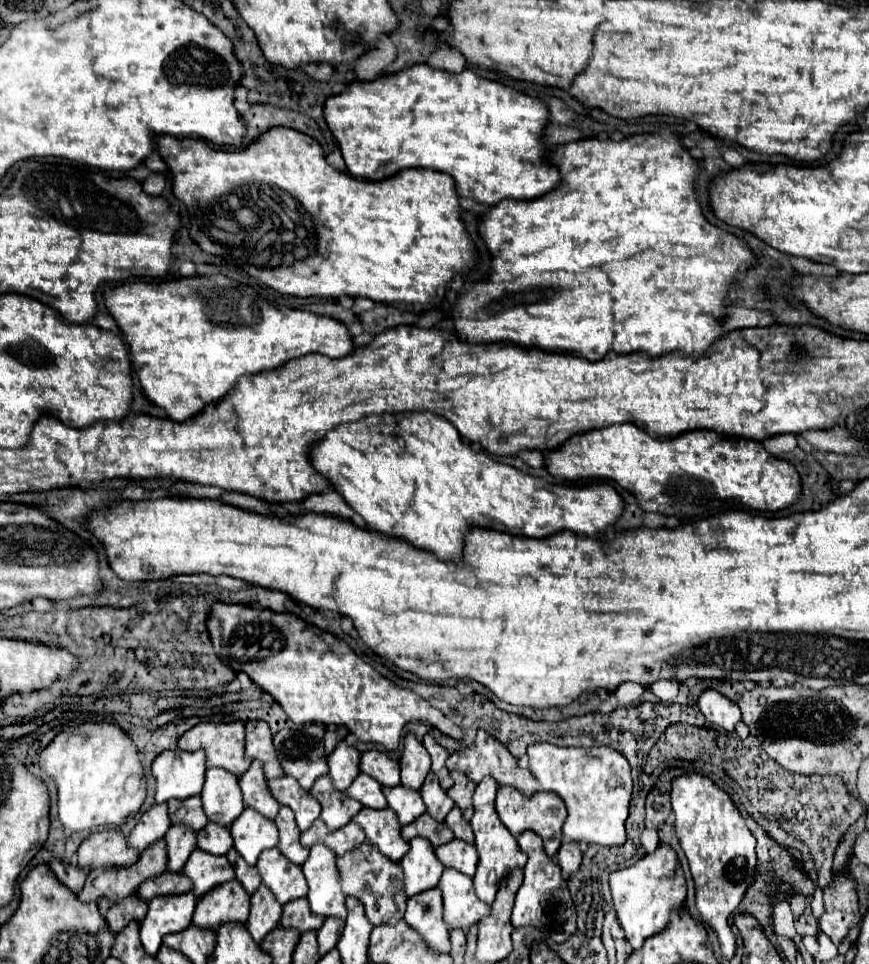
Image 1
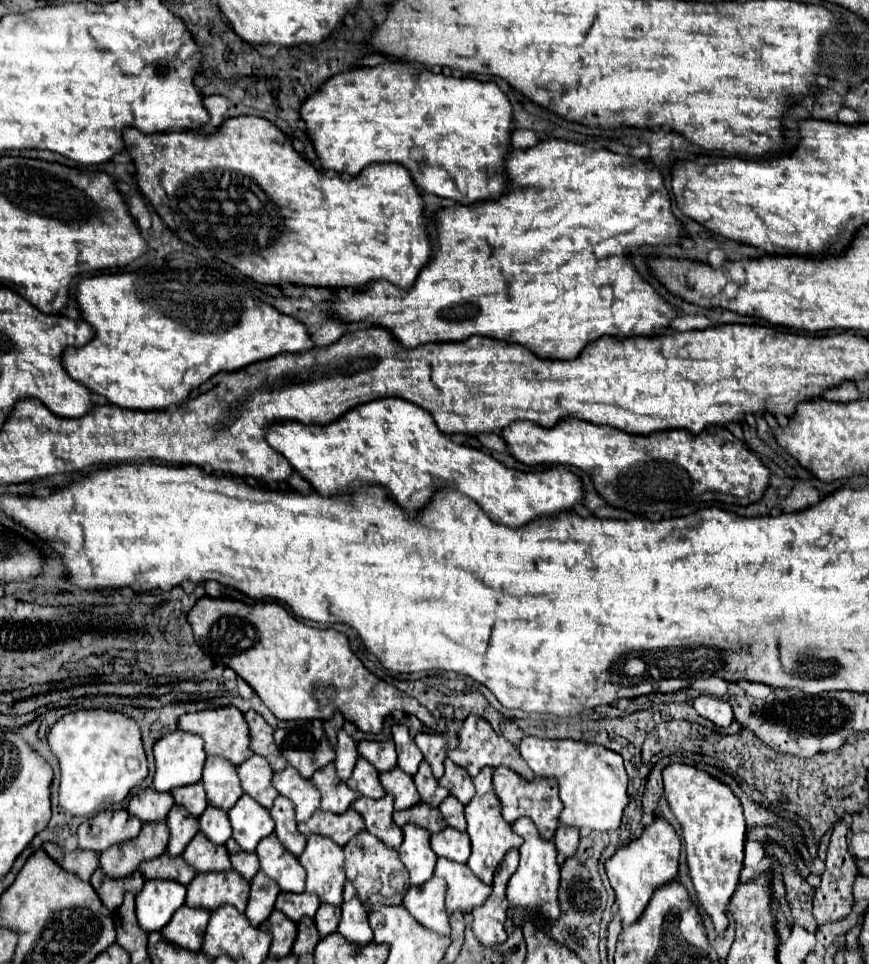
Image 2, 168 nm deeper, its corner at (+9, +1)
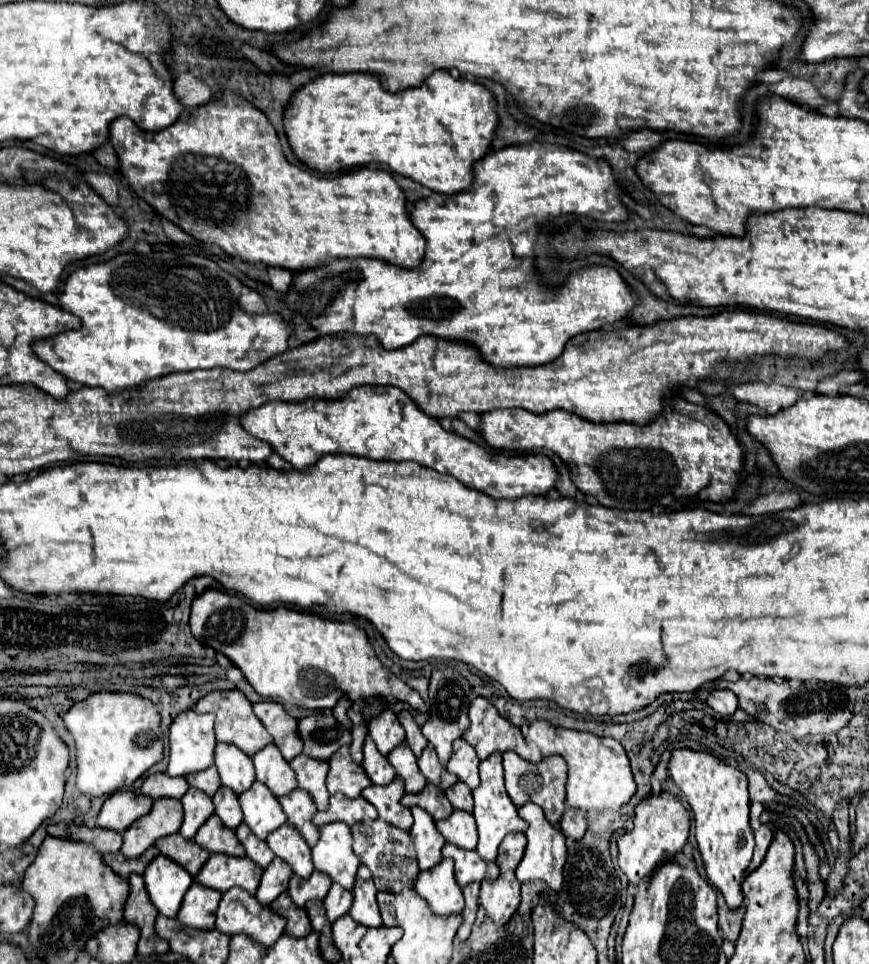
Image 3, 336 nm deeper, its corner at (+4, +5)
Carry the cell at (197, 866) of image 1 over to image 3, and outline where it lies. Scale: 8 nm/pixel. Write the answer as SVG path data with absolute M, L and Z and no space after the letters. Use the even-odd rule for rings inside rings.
M212 814L200 826L194 840L208 852L222 852L228 856L244 856L246 854L244 846L236 838L236 832L232 828L226 828L216 814Z

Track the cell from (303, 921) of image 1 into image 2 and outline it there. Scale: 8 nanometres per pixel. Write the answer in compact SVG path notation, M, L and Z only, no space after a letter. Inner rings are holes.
M281 892L275 902L275 910L281 910L293 922L299 922L303 916L313 918L317 908L319 908L319 898L315 894L305 894L305 892L301 894Z

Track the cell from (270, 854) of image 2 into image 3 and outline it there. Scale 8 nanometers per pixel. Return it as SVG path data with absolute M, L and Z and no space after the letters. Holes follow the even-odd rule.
M290 824L280 826L272 834L268 834L266 842L276 856L280 856L282 860L286 860L292 866L294 874L298 874L300 878L310 878L310 874L314 870L310 846L304 842L302 834L298 834L298 830L294 826L290 826Z

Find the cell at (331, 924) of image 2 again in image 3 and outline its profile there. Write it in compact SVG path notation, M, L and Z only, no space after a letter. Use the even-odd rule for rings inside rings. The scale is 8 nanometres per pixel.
M332 884L330 892L324 898L324 906L326 906L326 916L330 922L338 920L342 914L346 914L352 906L352 892L344 890L338 884Z

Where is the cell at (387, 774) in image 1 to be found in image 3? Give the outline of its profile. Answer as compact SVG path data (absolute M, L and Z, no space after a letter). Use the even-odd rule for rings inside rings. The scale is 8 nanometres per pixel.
M384 708L376 718L370 720L368 734L374 738L382 754L388 754L394 746L398 746L398 742L404 740L404 730L390 708Z

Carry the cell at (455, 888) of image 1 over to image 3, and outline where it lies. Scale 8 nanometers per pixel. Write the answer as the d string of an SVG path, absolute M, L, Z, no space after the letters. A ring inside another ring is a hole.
M454 844L442 848L444 858L454 858L456 862L456 880L460 886L466 886L474 880L496 879L500 870L495 862L484 862L476 850L464 850Z

